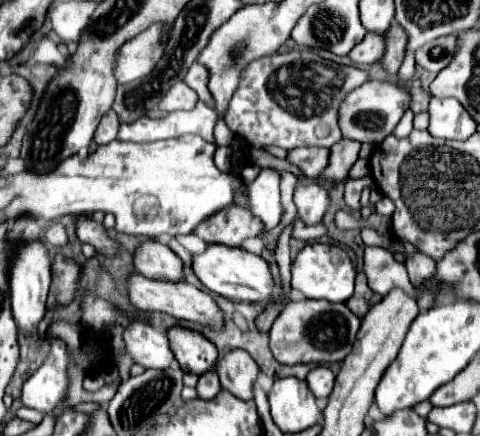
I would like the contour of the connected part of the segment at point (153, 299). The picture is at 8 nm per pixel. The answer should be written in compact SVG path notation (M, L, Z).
M133 274L129 278L129 298L139 310L151 310L151 312L165 312L177 320L189 320L195 324L209 326L215 332L221 332L225 328L225 316L219 304L203 290L187 284L187 282L157 282L157 280L147 280L141 274Z

